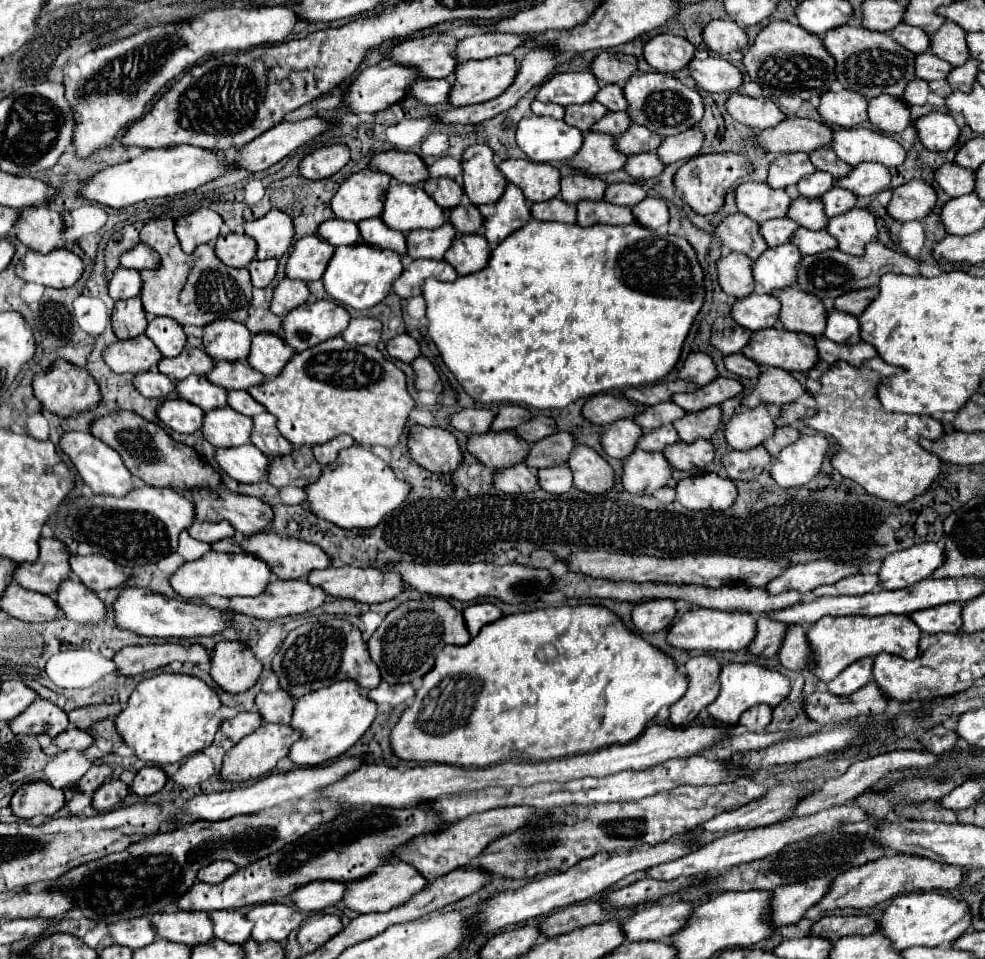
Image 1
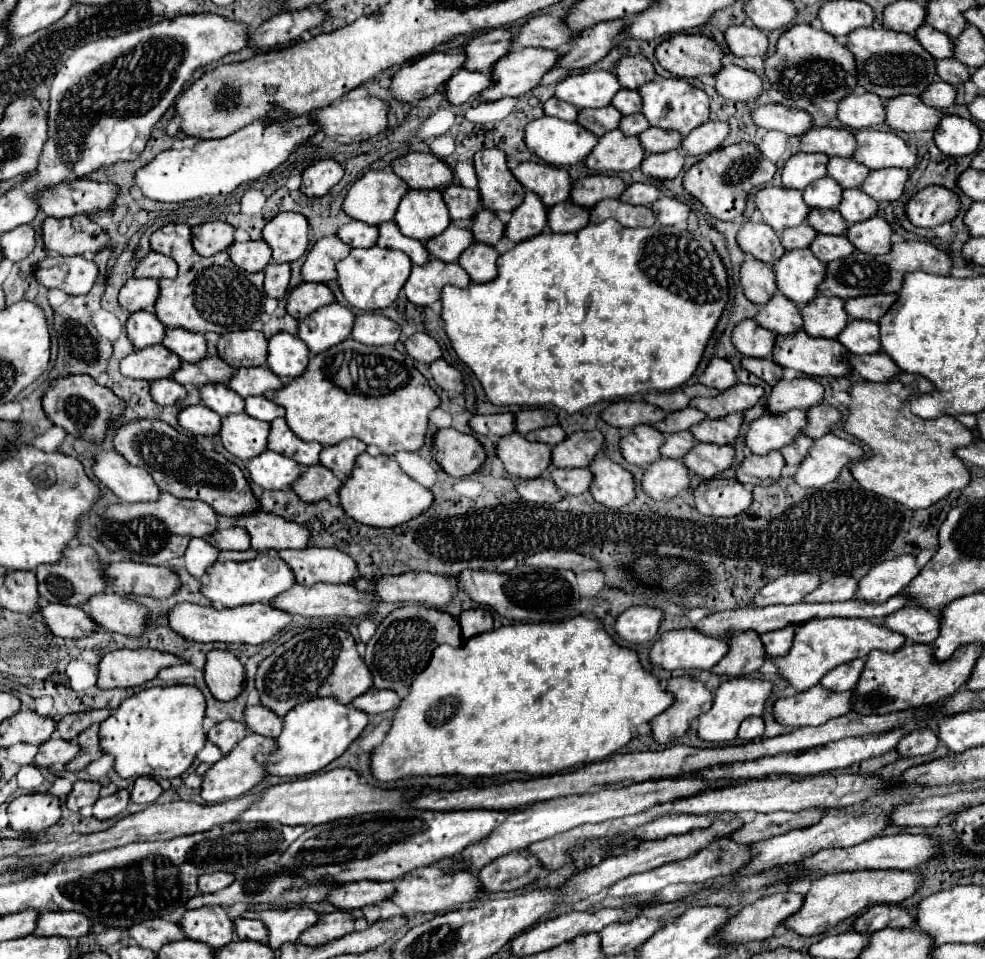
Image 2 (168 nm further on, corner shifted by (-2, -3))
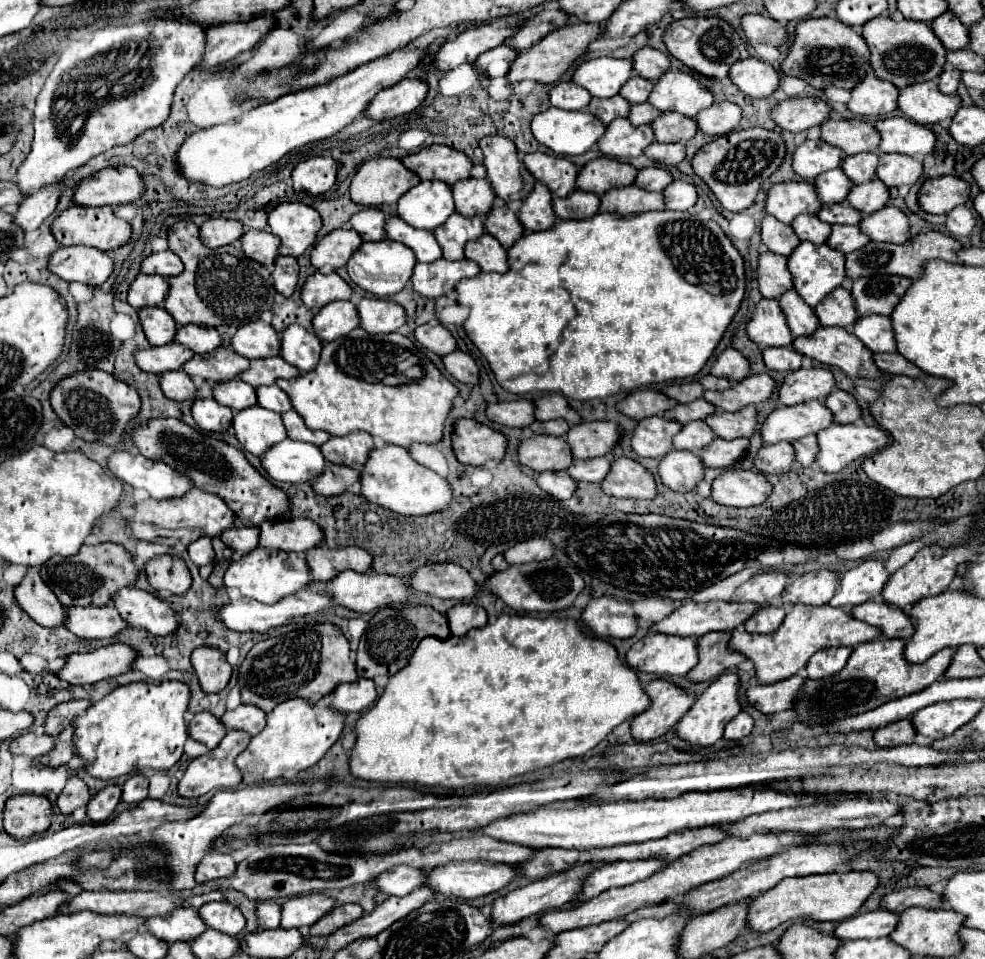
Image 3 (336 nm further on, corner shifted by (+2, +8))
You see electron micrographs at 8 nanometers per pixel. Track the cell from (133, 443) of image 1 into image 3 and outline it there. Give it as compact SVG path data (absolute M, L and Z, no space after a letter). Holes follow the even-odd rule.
M158 418L148 420L132 430L132 442L140 450L142 456L150 460L162 460L172 466L178 474L192 480L192 484L200 490L220 496L228 502L228 508L236 514L236 518L244 526L260 526L264 520L282 518L284 510L288 510L288 496L272 486L244 456L242 450L228 446L222 440L216 440L182 420L174 418Z

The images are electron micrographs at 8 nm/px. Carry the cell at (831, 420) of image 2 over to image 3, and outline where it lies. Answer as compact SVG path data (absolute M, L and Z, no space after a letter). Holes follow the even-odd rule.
M834 390L824 400L824 404L826 404L826 408L830 408L834 422L838 422L838 424L852 424L852 422L860 420L860 408L858 408L854 396L848 392Z

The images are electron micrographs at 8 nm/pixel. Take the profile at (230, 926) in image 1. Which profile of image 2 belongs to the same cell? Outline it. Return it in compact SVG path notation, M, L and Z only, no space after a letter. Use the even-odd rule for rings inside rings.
M234 919L234 927L236 927L236 935L240 939L252 939L252 941L266 941L266 927L262 921L254 921L254 919Z

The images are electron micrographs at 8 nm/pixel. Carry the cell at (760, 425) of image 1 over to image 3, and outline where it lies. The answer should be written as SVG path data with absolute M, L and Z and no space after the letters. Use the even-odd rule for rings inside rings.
M808 400L806 404L772 410L760 428L760 436L764 444L778 444L782 440L794 442L808 434L816 434L830 424L830 410L818 400Z

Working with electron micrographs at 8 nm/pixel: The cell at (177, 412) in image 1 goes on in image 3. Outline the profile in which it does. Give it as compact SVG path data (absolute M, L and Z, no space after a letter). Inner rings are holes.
M214 398L206 400L194 400L192 404L192 418L194 422L206 430L206 432L224 432L232 424L234 412L222 404L218 404Z

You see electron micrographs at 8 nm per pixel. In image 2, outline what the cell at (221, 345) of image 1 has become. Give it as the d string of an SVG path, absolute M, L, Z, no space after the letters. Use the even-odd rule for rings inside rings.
M254 329L226 333L220 337L218 353L234 369L260 367L266 363L268 357L268 339L262 331Z

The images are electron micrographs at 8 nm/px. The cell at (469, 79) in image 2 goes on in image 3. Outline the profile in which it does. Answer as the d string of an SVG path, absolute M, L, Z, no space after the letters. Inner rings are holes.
M498 46L492 48L490 52L484 52L482 56L478 56L478 60L474 60L474 66L488 78L498 78L498 76L506 76L512 60L516 58L516 52L508 46Z

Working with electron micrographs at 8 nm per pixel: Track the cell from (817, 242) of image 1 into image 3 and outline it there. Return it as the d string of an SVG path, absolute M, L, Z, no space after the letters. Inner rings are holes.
M832 226L832 232L826 240L828 248L834 248L834 250L840 250L840 252L854 252L862 246L866 246L870 238L866 234L862 234L858 230L858 226Z

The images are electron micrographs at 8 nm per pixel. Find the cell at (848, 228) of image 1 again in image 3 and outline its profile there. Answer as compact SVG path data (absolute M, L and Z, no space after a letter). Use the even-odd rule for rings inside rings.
M884 206L870 216L864 216L858 228L872 240L904 244L908 238L908 218L894 206Z

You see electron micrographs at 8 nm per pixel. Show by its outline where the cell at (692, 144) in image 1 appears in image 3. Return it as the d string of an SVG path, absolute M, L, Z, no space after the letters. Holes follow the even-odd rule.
M720 102L720 104L712 104L710 108L698 112L696 122L698 122L698 130L710 136L722 136L728 134L736 128L736 124L740 122L742 114L740 108L732 102Z

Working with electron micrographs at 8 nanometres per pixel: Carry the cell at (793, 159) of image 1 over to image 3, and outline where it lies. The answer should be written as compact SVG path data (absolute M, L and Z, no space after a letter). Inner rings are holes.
M806 140L794 150L792 168L804 180L816 178L818 174L838 168L844 152L836 146L826 144L824 140Z

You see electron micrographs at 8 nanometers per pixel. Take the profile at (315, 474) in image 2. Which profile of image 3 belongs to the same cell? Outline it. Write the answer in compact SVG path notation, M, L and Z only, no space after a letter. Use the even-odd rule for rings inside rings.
M328 462L324 472L318 478L314 478L312 490L322 496L336 496L336 494L346 492L346 488L350 484L354 484L358 480L358 476L360 476L360 472L350 466L338 466L338 464Z

